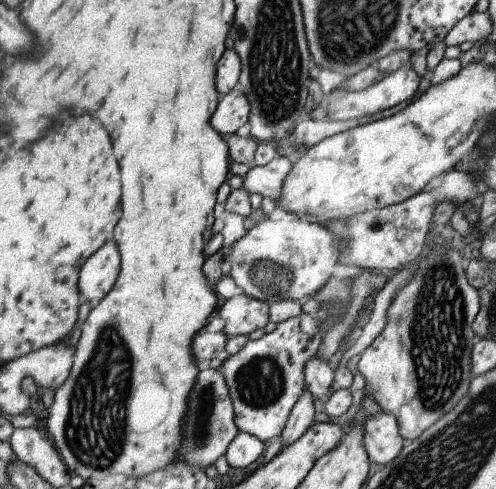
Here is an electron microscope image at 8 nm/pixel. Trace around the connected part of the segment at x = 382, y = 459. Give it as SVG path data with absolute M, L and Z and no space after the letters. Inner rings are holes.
M380 410L375 415L368 415L363 429L363 445L371 463L378 466L387 465L399 455L405 442L402 442L395 418L390 413Z

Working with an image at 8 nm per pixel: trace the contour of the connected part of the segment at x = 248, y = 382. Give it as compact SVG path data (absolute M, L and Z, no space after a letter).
M303 314L299 317L278 324L278 328L270 334L263 335L259 340L251 340L245 344L241 352L230 356L221 366L224 378L230 389L236 411L238 429L257 436L261 441L282 435L286 428L295 404L306 391L306 364L316 355L320 345L319 316Z

